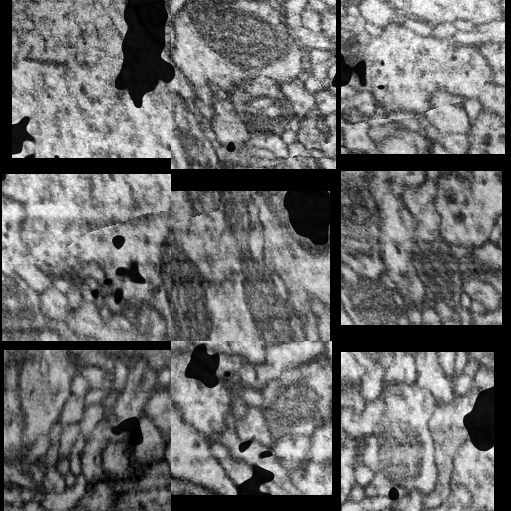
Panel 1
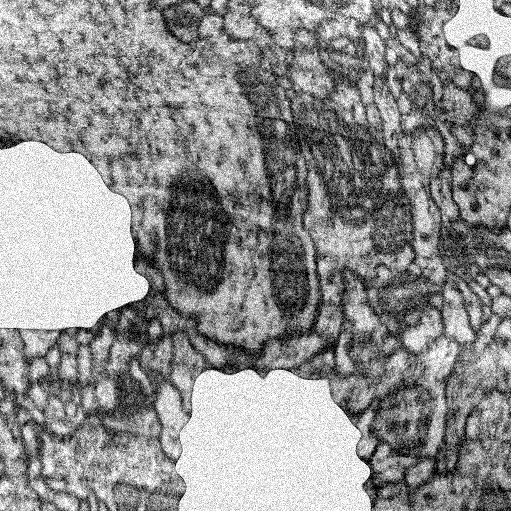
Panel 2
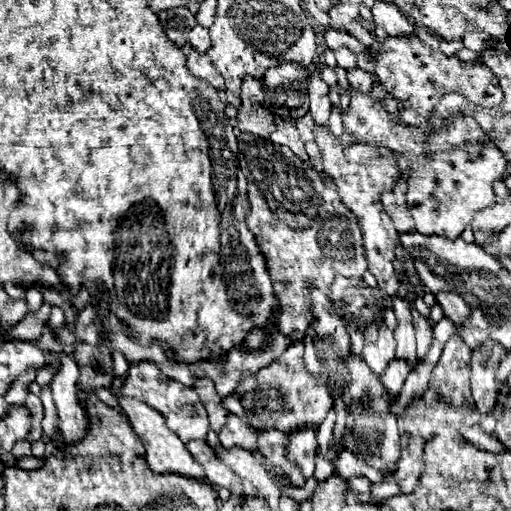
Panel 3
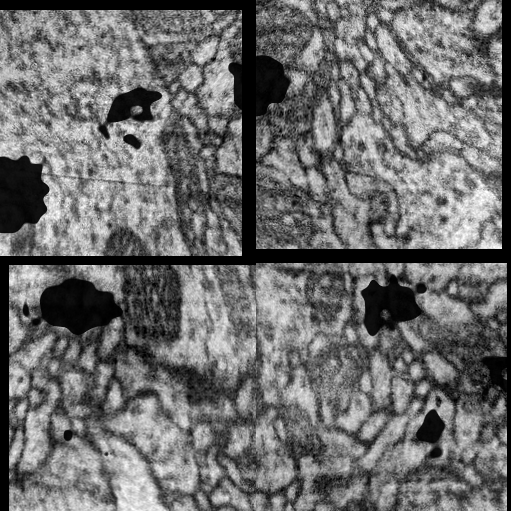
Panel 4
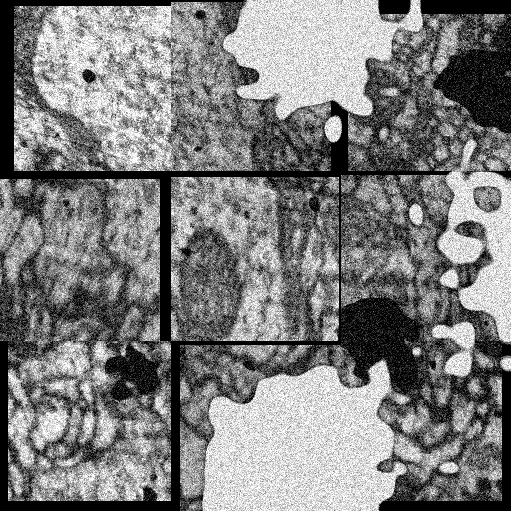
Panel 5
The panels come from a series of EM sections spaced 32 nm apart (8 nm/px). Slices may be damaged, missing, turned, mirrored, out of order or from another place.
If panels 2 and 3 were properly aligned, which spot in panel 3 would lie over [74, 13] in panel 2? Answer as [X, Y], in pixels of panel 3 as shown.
[64, 21]

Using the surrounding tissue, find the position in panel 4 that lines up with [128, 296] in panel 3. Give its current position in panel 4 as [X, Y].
[140, 324]

